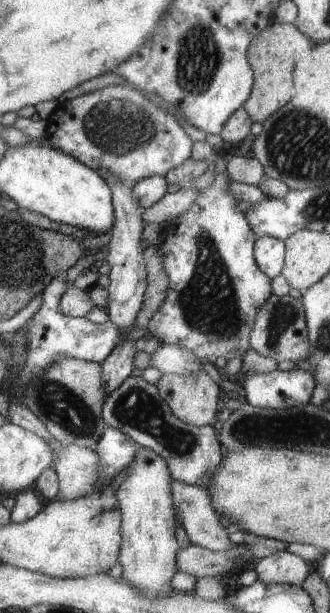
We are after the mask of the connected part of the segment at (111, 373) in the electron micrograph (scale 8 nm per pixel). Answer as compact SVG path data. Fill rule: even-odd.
M120 340L120 344L101 362L106 395L120 388L120 384L130 376L135 368L136 352L136 340Z

